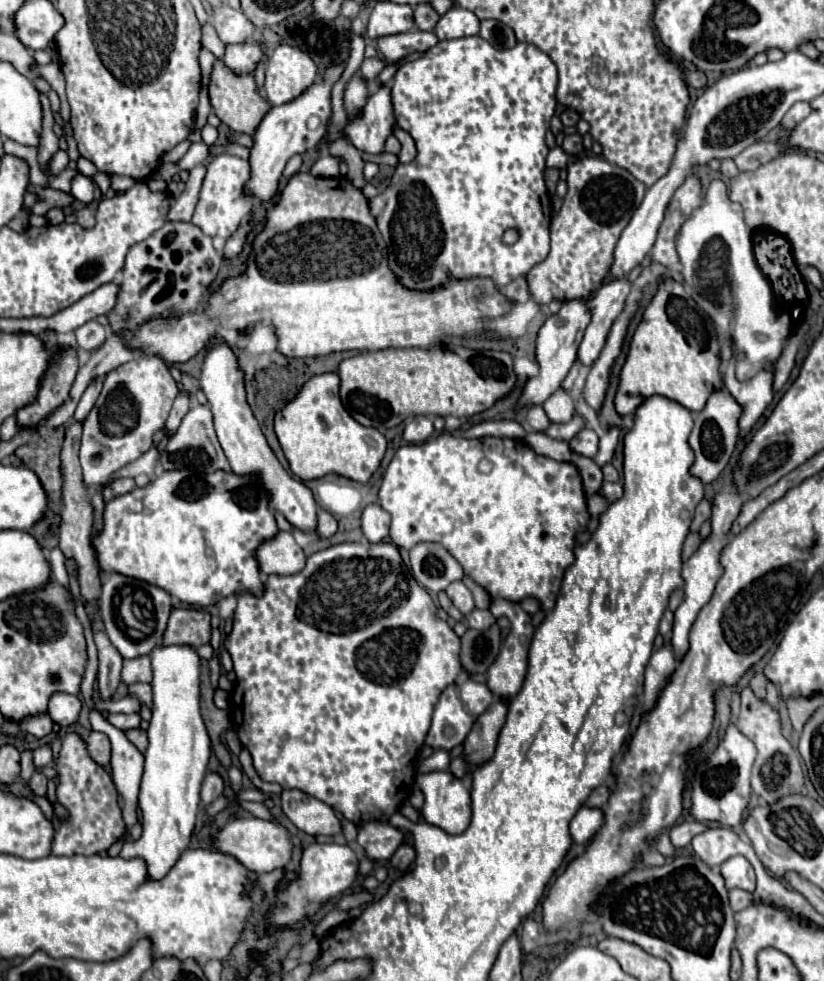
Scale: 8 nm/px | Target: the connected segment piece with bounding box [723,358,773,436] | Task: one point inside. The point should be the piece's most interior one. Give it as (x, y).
(754, 395)

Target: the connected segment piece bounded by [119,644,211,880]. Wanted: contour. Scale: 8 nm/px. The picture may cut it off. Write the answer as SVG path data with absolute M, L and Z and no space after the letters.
M155 646L151 652L153 664L153 706L149 722L149 748L145 750L145 772L139 792L143 834L137 842L125 842L121 858L143 858L149 868L149 878L163 878L181 852L189 846L197 812L199 790L207 774L211 742L199 712L199 676L201 658L193 646Z

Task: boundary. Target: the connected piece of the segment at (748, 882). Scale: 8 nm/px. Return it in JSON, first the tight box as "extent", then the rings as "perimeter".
{"extent":[721,856,755,892],"perimeter":[[[745,856],[729,858],[721,866],[721,874],[723,874],[729,890],[731,888],[741,888],[741,890],[747,890],[747,892],[755,890],[755,870]]]}

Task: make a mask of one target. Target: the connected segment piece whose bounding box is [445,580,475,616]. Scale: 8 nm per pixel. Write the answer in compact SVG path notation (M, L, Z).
M461 580L451 582L451 586L447 586L445 592L447 592L447 596L453 600L453 604L455 604L465 616L475 608L475 604L473 604L473 596L471 596L469 588L467 588Z

